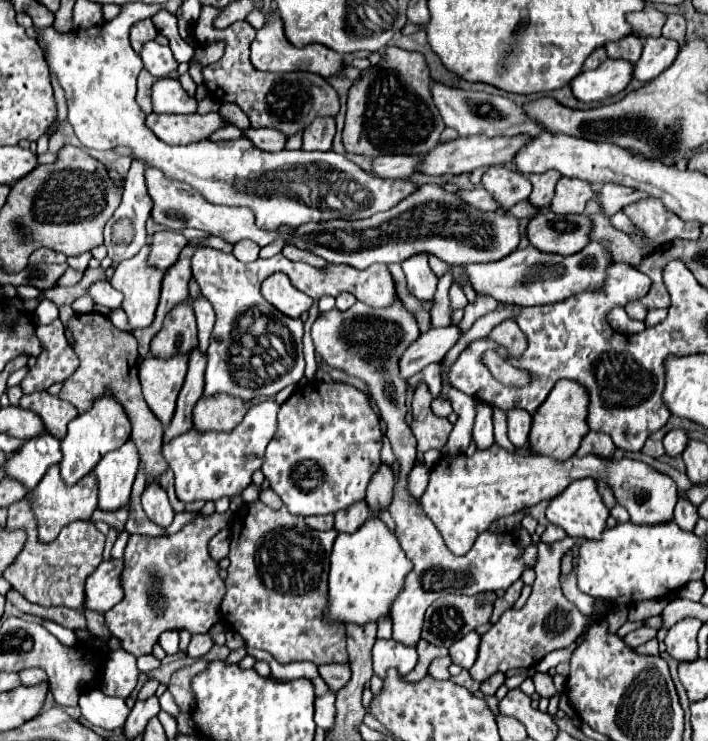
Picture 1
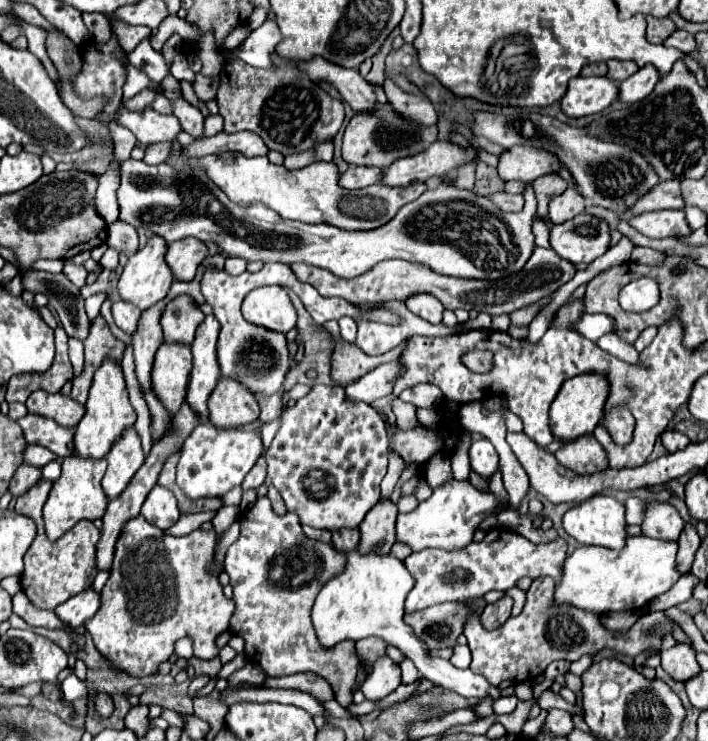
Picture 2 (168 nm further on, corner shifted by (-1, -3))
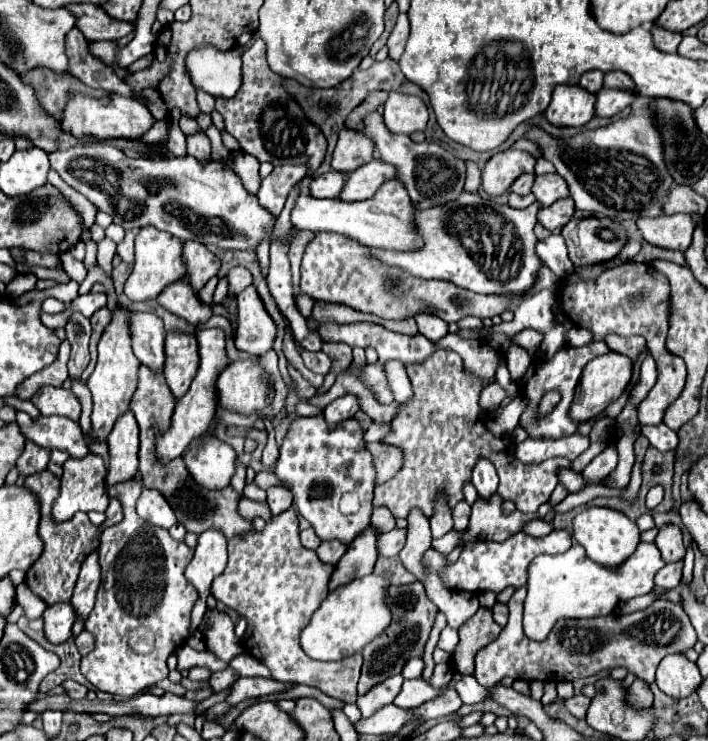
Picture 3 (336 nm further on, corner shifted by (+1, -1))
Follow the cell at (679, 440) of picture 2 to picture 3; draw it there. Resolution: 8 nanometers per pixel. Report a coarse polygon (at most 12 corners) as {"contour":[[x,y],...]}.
{"contour":[[666,425],[642,427],[660,451],[676,451],[678,435]]}

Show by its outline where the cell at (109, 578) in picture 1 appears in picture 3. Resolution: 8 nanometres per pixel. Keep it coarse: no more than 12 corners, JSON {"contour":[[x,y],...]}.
{"contour":[[56,603],[44,611],[48,641],[72,637],[76,611],[72,603]]}

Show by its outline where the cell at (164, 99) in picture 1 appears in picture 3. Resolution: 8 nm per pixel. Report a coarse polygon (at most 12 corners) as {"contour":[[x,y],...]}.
{"contour":[[204,131],[188,135],[188,155],[210,159],[210,141]]}

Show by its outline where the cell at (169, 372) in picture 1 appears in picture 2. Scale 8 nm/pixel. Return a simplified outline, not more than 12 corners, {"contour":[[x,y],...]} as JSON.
{"contour":[[160,345],[152,385],[178,413],[190,381],[190,345]]}

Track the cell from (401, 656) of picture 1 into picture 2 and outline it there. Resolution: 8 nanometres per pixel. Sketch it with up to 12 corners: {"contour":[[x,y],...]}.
{"contour":[[376,661],[362,685],[368,701],[382,701],[400,685],[400,667]]}

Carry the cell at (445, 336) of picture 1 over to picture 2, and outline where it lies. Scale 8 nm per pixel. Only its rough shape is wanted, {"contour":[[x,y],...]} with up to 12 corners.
{"contour":[[398,361],[378,365],[346,387],[350,403],[390,395],[402,371]]}

